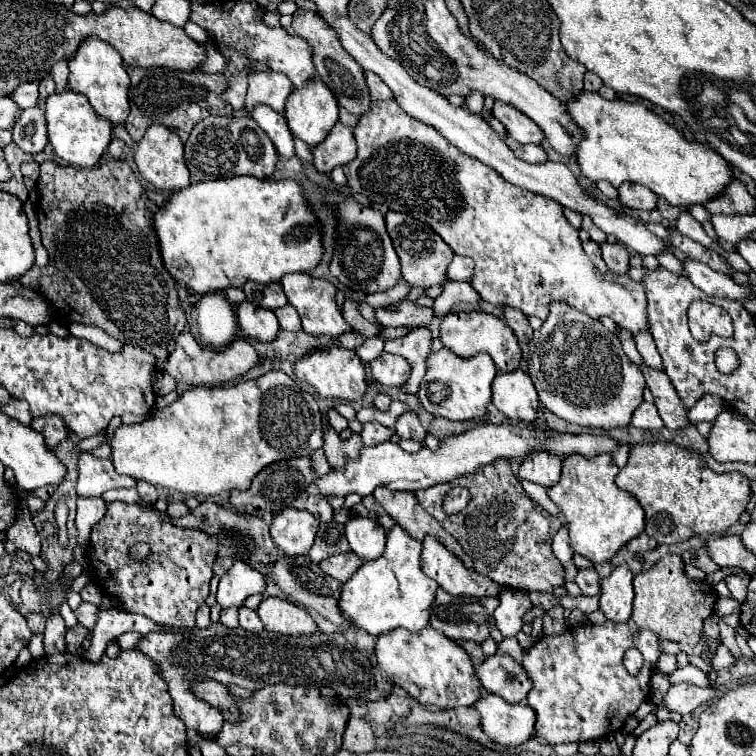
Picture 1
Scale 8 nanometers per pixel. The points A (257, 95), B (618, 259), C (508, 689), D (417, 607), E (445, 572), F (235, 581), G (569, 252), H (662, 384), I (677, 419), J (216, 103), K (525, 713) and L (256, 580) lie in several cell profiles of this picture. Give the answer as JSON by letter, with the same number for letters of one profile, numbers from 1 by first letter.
{"A":1,"B":2,"C":3,"D":4,"E":5,"F":6,"G":7,"H":8,"I":8,"J":9,"K":10,"L":6}

